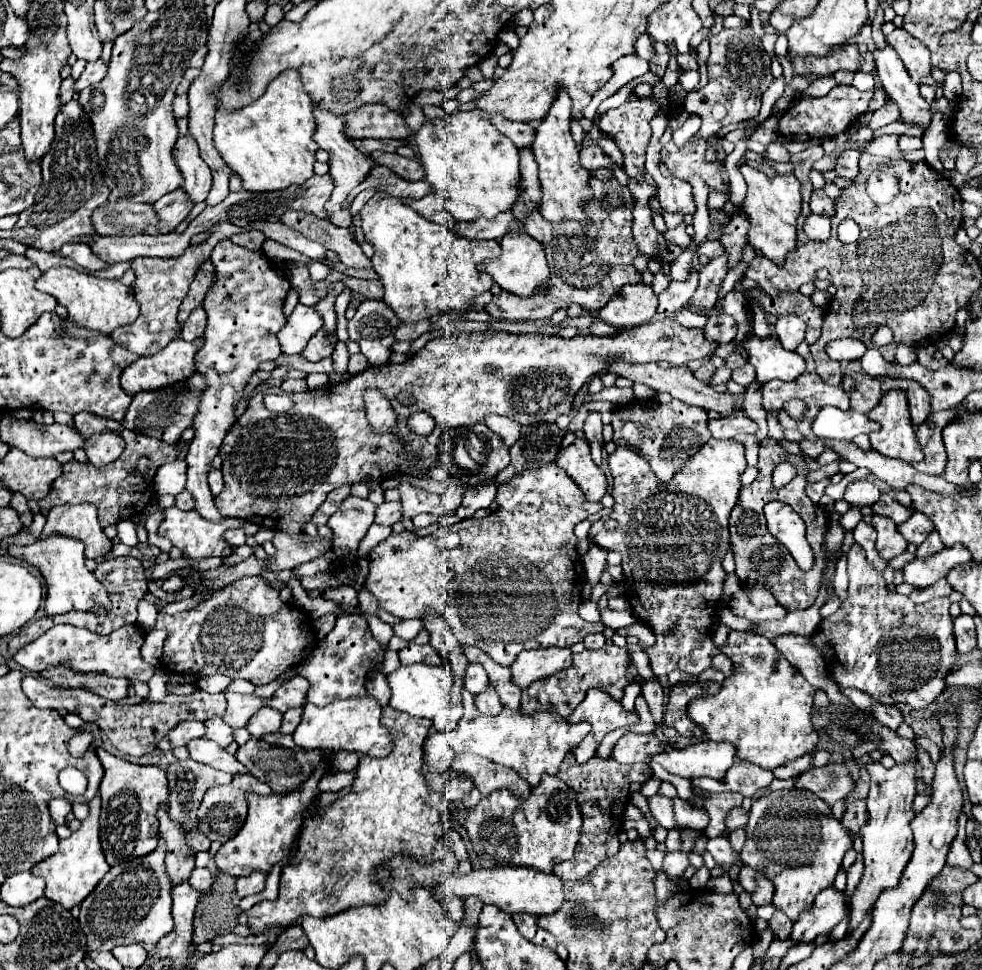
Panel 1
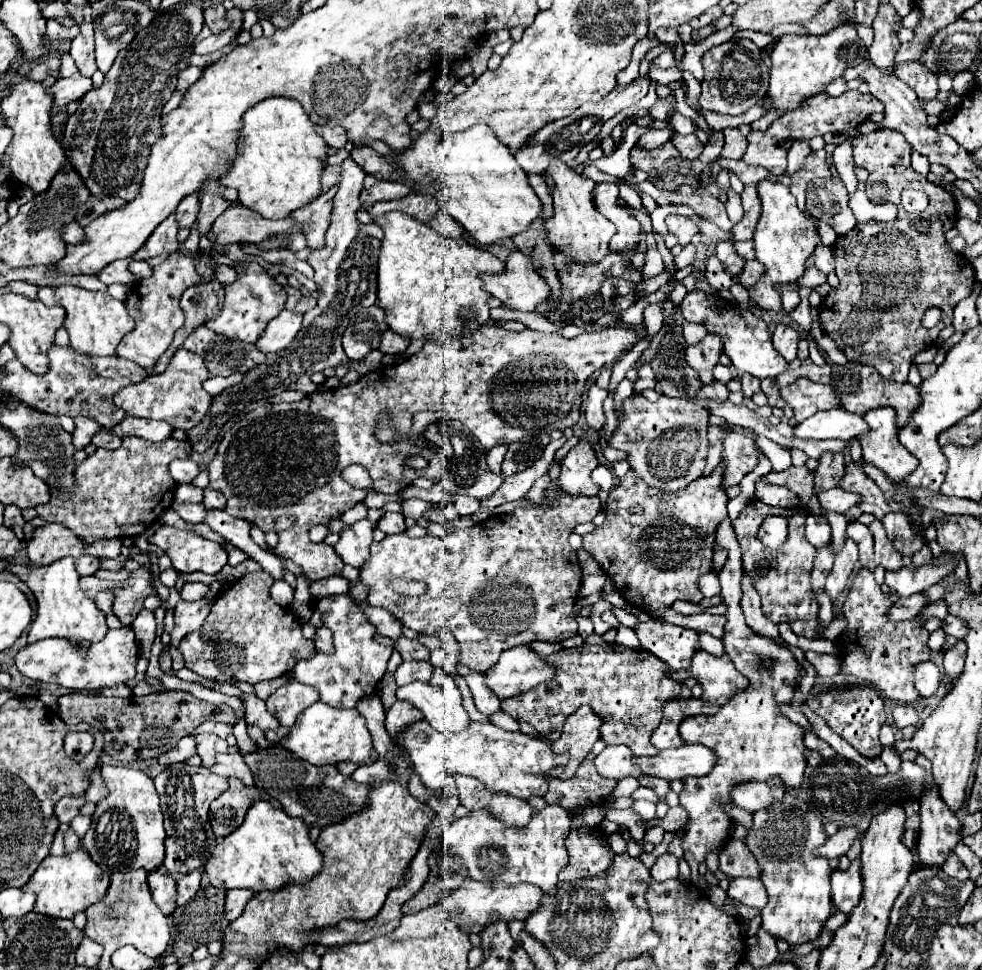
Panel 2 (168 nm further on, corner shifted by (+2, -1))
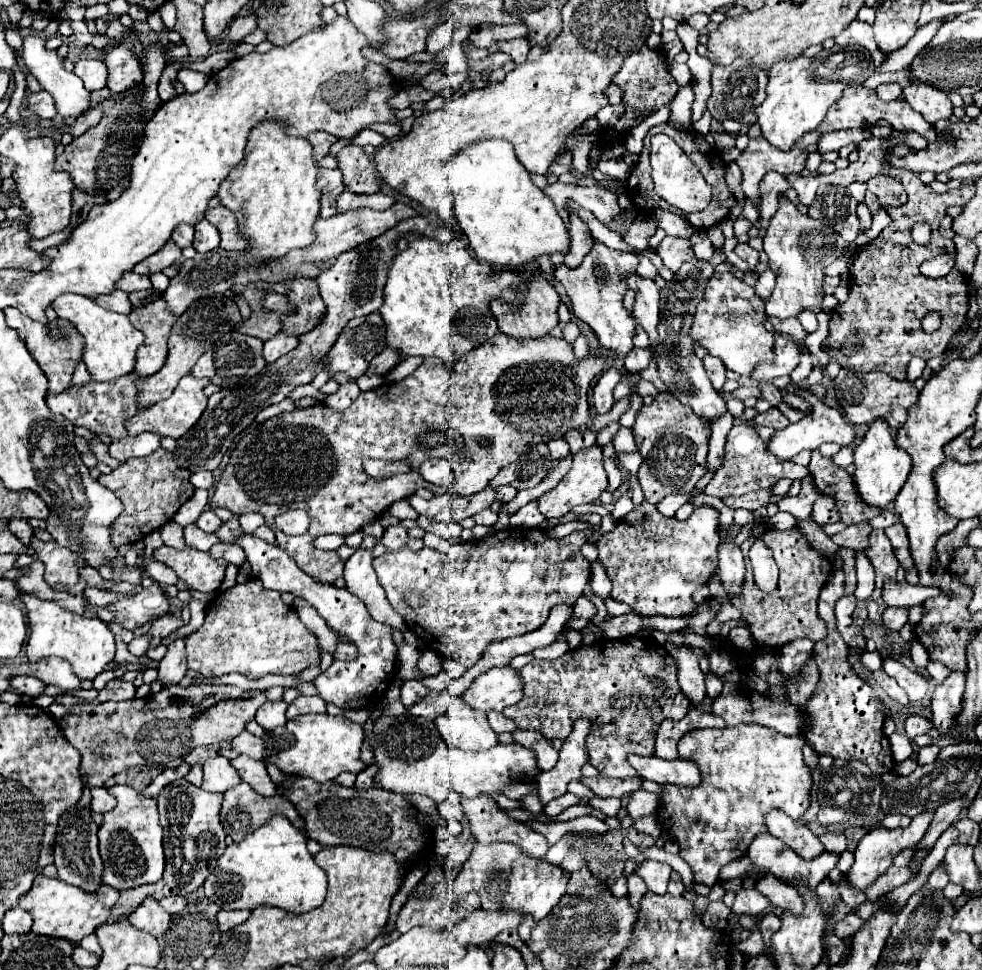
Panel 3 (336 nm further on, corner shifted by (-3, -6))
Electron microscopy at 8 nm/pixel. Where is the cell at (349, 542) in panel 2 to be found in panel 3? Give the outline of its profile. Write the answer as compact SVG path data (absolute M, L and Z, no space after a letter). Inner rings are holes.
M356 548L356 552L346 560L346 568L344 568L346 590L350 594L358 596L366 604L370 616L376 622L384 622L384 624L404 632L406 630L404 620L388 604L386 594L382 592L382 586L376 580L376 572L374 572L372 560L374 560L372 550Z

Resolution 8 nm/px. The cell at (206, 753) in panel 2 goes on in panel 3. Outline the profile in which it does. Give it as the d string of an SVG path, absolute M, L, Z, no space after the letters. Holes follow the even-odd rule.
M214 756L204 762L202 788L206 792L226 792L236 784L240 784L240 778L238 778L238 772L230 766L228 758Z

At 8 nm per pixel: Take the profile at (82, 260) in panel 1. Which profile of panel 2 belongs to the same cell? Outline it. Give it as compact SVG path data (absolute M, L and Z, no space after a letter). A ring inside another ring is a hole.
M119 259L119 261L111 263L109 267L105 267L105 271L101 271L101 277L99 277L99 279L101 279L105 285L113 285L113 283L125 283L125 285L129 285L129 283L139 281L139 279L129 271L129 263L131 263L131 259Z

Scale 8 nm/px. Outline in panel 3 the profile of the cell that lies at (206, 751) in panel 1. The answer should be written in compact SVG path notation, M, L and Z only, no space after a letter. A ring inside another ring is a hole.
M238 756L234 760L230 760L230 764L236 768L238 776L242 782L250 784L250 788L262 796L274 796L276 794L276 786L270 780L266 766L262 760L250 760L248 756Z

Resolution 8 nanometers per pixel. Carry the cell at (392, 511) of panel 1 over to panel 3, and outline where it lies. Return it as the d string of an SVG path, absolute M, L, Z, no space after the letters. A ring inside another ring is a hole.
M396 524L396 526L390 526L384 530L384 536L382 536L382 544L388 548L388 550L398 550L406 544L408 540L408 530L402 526L402 524Z

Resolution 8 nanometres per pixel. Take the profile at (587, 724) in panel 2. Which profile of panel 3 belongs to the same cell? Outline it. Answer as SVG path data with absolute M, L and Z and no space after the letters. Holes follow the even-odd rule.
M578 718L572 724L572 732L562 744L560 758L556 766L548 772L542 772L536 782L538 782L538 796L542 804L548 804L550 800L566 794L566 784L570 780L576 780L582 776L582 766L590 760L588 748L586 748L586 738L592 732L592 724L586 718Z

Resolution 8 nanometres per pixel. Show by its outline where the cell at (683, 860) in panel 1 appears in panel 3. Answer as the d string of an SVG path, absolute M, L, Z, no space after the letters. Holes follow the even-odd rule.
M646 860L644 864L638 864L634 872L644 878L644 882L646 882L646 886L648 886L650 892L662 894L662 892L666 892L666 888L668 888L672 868L670 868L668 864L664 864L664 862Z

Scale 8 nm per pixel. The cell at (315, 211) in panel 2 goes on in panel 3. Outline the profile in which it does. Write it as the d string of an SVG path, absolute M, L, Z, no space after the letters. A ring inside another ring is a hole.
M320 170L318 186L322 188L322 218L330 218L336 214L336 198L344 192L342 174L338 170Z

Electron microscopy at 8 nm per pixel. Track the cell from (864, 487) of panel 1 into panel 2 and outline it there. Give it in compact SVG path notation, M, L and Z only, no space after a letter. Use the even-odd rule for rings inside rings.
M841 487L823 491L817 495L817 499L825 511L833 511L833 513L845 513L849 507L859 503L859 497L855 493L847 493Z

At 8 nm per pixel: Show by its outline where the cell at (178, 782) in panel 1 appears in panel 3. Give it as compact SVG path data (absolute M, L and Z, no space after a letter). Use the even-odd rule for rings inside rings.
M180 778L174 784L168 784L166 788L162 788L158 796L158 808L160 808L160 824L164 828L164 856L166 856L164 876L154 884L146 884L146 886L138 886L122 892L108 922L120 920L122 916L134 912L146 896L154 896L156 900L164 896L174 896L174 894L186 896L204 884L204 880L216 868L226 848L224 844L226 834L218 818L222 800L224 800L222 794L210 794L200 786L194 786L186 778Z

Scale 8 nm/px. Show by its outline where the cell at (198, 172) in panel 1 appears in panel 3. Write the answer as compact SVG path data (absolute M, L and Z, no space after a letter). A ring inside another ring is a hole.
M178 224L178 228L174 228L174 232L172 232L172 238L174 238L174 242L180 248L192 246L192 242L194 242L194 226L190 226L190 224Z

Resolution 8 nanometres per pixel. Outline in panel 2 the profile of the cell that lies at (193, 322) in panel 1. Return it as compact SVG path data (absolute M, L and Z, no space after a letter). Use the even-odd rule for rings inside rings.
M199 327L193 335L189 335L189 341L185 341L183 347L201 355L205 363L215 363L215 371L211 371L211 375L221 377L233 375L237 371L245 373L265 359L265 353L261 353L255 345L221 337L207 327Z

